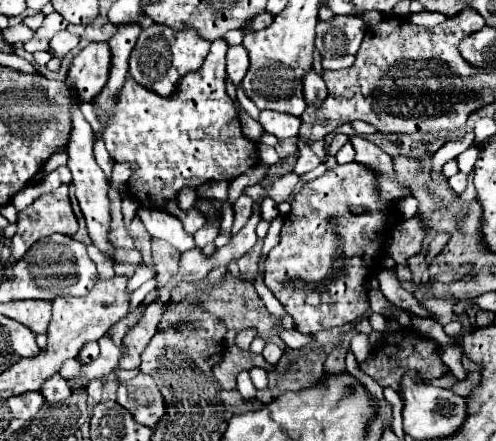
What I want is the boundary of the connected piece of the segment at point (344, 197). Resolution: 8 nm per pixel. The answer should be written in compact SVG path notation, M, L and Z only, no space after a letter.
M349 162L341 164L333 170L327 170L321 178L315 178L301 186L291 202L291 212L285 218L281 230L281 242L269 252L265 258L265 286L273 292L273 296L285 306L287 314L293 316L297 330L305 334L315 334L319 330L327 330L333 326L351 324L357 318L369 312L369 296L365 284L369 276L383 268L383 258L387 256L387 244L391 232L399 224L401 216L397 210L379 208L363 214L353 214L349 206L353 204L383 204L377 186L379 174L365 164Z

